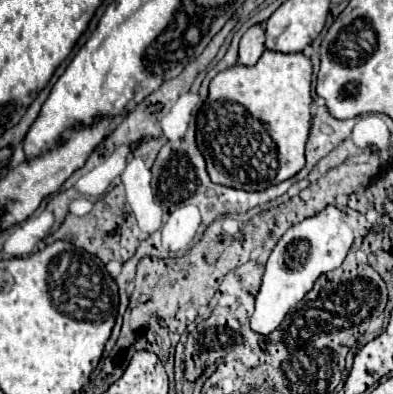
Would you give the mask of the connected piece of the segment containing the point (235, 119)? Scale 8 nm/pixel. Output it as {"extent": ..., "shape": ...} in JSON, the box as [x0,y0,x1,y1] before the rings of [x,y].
{"extent":[197,50,313,190],"shape":[[[265,50],[257,64],[235,64],[219,72],[209,84],[209,98],[197,116],[197,146],[207,160],[207,172],[215,184],[265,190],[291,176],[305,166],[305,144],[311,134],[311,82],[313,64],[303,52],[283,54]]]}

